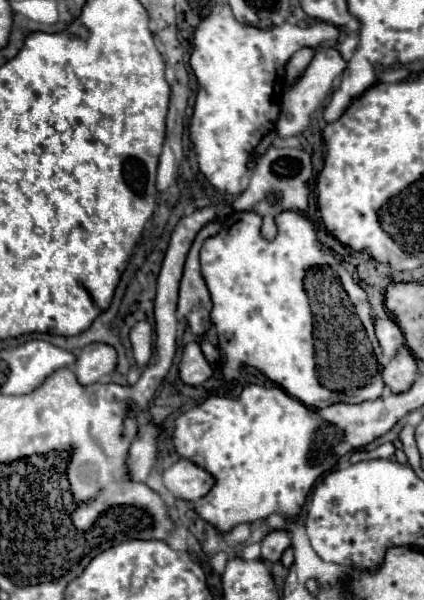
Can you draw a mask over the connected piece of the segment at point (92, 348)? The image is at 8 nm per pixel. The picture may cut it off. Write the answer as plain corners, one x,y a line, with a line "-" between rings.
91,343
81,349
75,363
75,373
79,383
91,385
101,379
101,375
113,373
117,367
117,351
107,343

